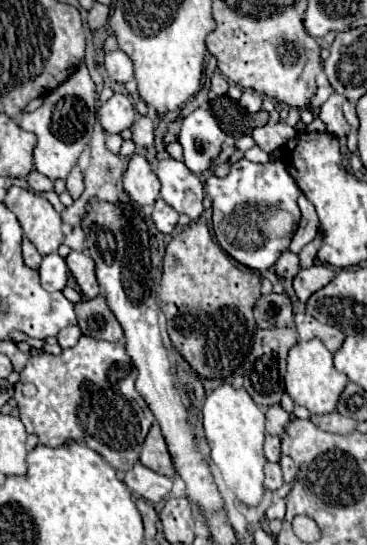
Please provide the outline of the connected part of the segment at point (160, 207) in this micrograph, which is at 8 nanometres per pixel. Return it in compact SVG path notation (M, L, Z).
M158 199L154 205L154 211L152 211L152 219L154 219L154 225L158 231L172 233L178 223L178 213L164 199Z

